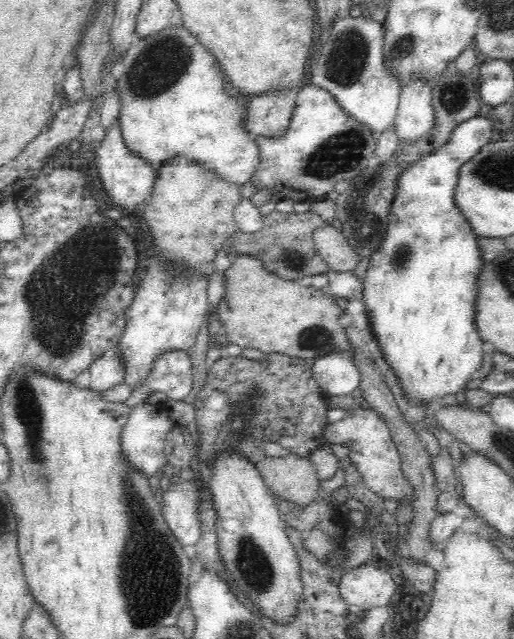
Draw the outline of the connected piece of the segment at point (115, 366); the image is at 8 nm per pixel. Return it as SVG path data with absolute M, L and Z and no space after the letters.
M115 351L106 352L89 368L91 374L90 391L101 394L123 384L123 362Z

